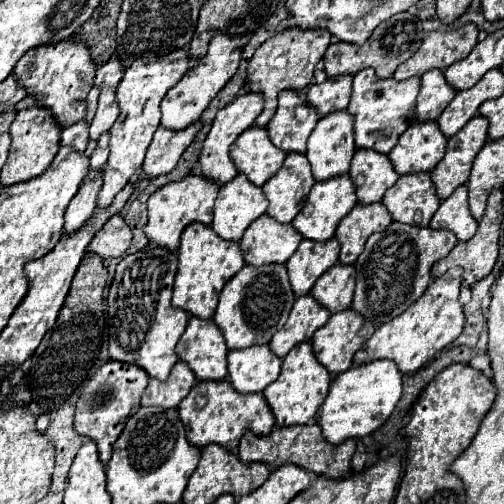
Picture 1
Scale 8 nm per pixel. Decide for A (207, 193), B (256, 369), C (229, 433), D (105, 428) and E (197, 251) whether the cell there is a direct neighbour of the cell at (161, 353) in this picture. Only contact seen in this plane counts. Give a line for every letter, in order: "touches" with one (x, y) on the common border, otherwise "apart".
A: touches (163, 245)
B: apart
C: apart
D: touches (132, 363)
E: touches (173, 287)

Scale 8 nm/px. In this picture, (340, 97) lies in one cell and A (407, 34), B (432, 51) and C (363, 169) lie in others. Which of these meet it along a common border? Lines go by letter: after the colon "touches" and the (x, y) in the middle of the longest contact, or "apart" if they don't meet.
A: touches (341, 74)
B: apart
C: apart

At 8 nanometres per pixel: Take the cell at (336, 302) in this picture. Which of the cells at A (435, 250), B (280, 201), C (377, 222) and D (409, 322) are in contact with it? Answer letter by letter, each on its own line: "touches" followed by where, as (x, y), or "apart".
A: touches (354, 283)
B: apart
C: touches (345, 263)
D: apart

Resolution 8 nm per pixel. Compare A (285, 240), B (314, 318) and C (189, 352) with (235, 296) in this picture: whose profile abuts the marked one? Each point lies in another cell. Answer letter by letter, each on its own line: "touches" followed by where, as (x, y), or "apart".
A: touches (263, 264)
B: touches (285, 322)
C: touches (221, 333)

